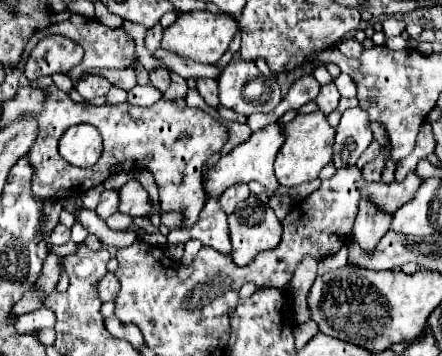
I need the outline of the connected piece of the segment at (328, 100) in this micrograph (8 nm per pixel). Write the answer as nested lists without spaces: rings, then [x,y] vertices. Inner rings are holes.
[[[330,82],[330,84],[322,86],[322,90],[320,90],[318,98],[316,98],[316,104],[318,104],[318,108],[320,108],[324,114],[330,114],[332,110],[336,110],[338,100],[340,100],[340,92],[338,92],[336,84]]]

